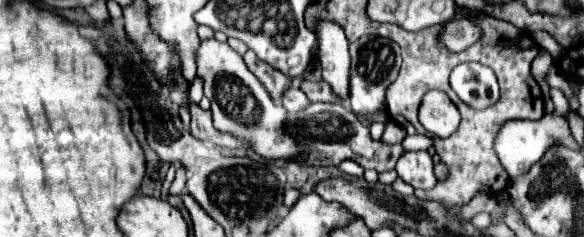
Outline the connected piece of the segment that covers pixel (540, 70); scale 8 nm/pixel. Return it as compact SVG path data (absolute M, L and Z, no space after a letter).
M540 54L540 56L536 56L536 60L532 62L532 76L534 76L534 80L538 82L538 86L540 86L540 90L542 90L542 98L544 98L546 102L550 100L550 86L548 86L548 82L546 82L546 74L548 74L550 66L552 66L550 54Z

